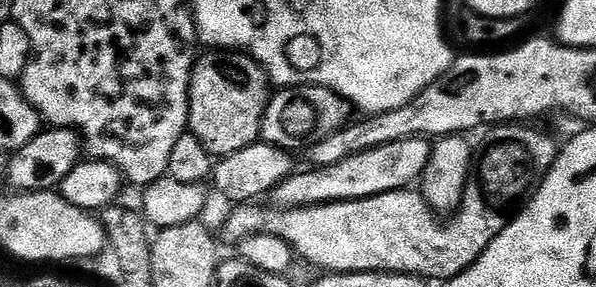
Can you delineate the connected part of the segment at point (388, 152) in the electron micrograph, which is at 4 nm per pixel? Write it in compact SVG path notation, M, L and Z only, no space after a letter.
M409 137L396 143L384 143L384 147L372 147L352 155L332 167L307 168L307 173L295 171L276 186L268 201L275 209L303 209L309 205L327 205L333 201L355 201L375 197L388 191L409 189L421 178L432 145L425 137Z

